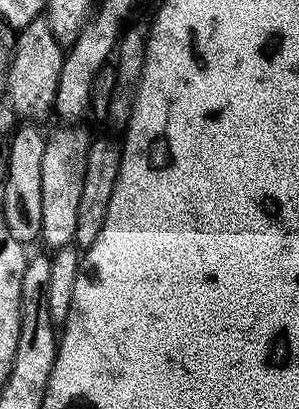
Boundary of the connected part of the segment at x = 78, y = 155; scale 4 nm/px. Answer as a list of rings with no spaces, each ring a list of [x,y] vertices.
[[[65,128],[51,133],[45,140],[43,152],[43,220],[40,241],[50,246],[50,251],[64,250],[75,236],[75,216],[79,212],[79,196],[83,192],[85,161],[89,152],[91,134],[77,128]]]

